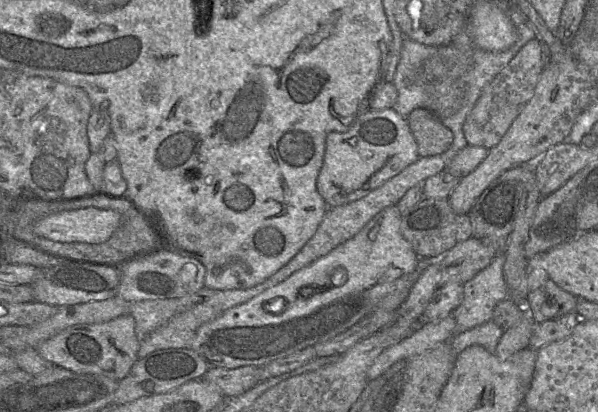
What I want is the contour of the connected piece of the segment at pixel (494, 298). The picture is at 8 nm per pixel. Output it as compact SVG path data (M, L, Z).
M505 253L495 255L491 263L463 284L463 299L452 312L455 334L490 321L494 307L509 297L504 263Z

